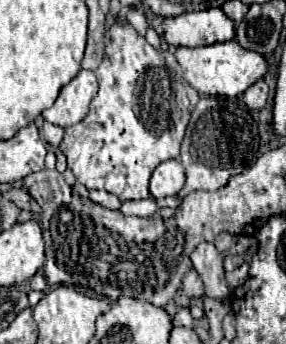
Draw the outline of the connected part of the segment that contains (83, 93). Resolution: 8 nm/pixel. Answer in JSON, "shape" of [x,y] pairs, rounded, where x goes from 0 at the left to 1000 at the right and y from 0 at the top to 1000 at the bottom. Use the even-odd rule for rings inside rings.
{"shape":[[[280,206],[238,247],[217,253],[196,299],[147,328],[168,358],[238,369],[294,346],[315,294],[343,270],[343,235],[322,206]]]}

